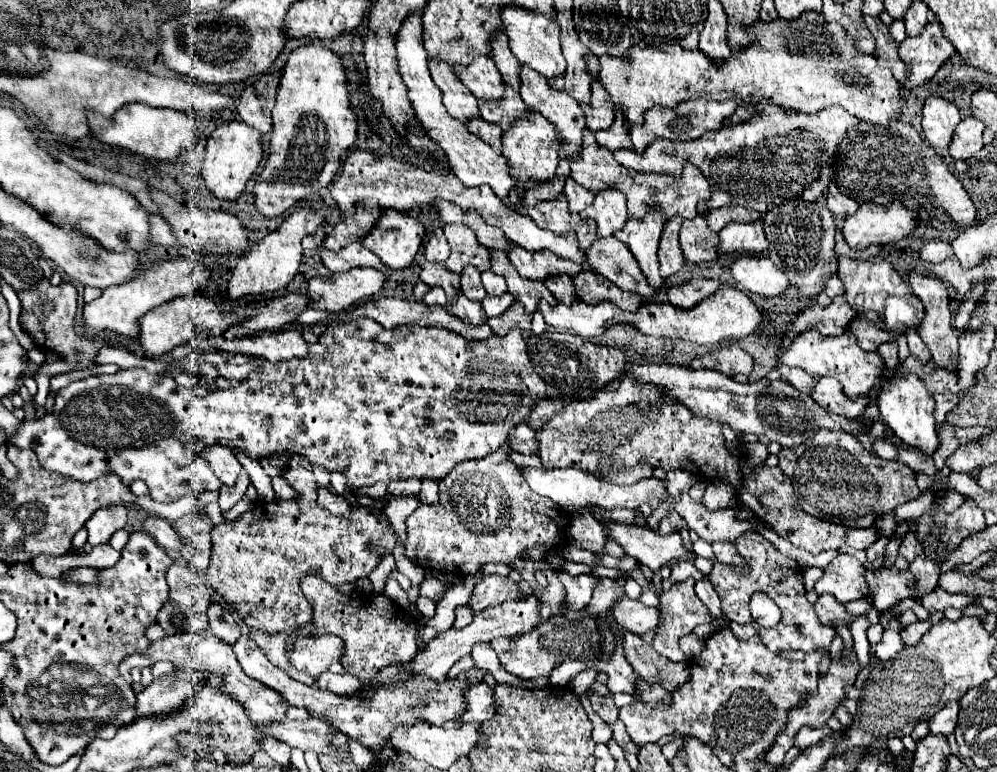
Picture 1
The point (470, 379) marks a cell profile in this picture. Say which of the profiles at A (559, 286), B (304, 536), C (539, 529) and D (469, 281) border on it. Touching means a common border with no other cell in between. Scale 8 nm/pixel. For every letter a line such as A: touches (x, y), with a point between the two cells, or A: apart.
A: apart
B: touches (302, 455)
C: touches (471, 459)
D: apart

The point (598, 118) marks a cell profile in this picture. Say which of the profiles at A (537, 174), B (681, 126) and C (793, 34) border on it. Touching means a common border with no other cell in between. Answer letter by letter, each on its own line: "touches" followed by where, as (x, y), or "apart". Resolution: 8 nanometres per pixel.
A: apart
B: apart
C: touches (608, 93)

